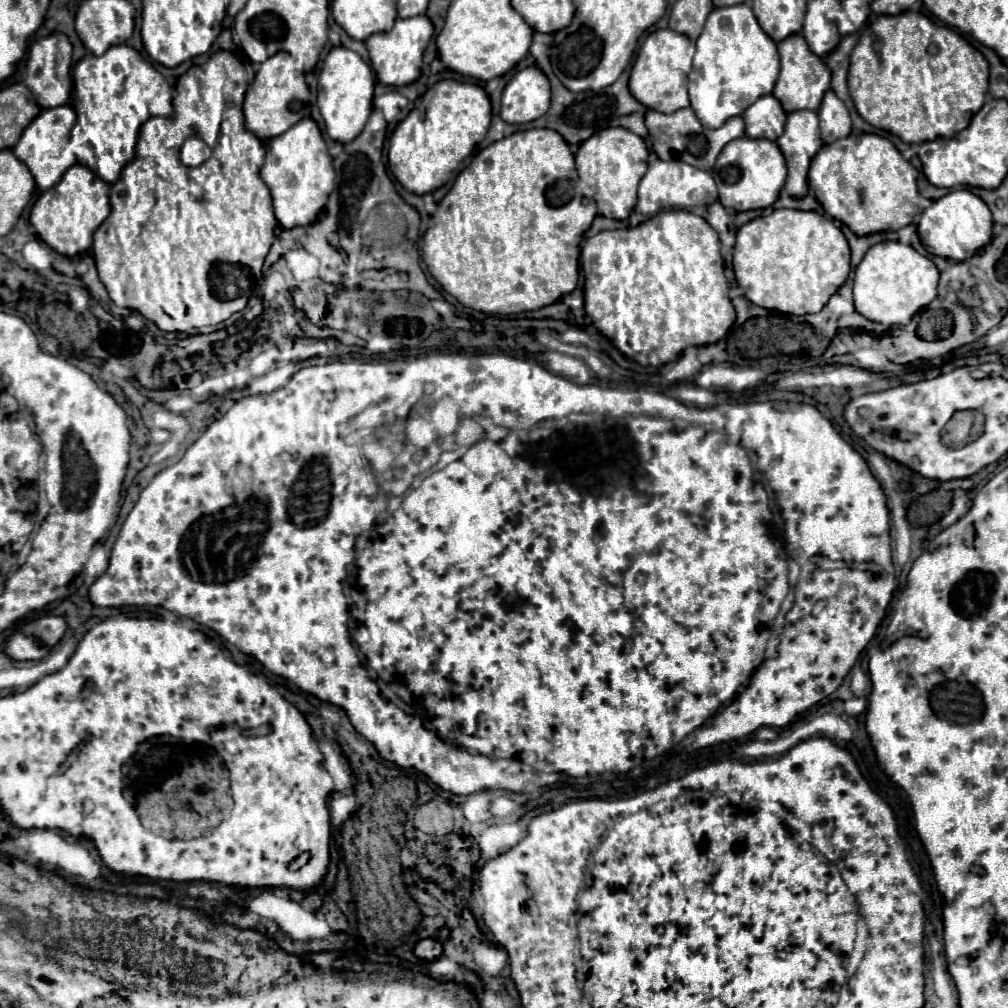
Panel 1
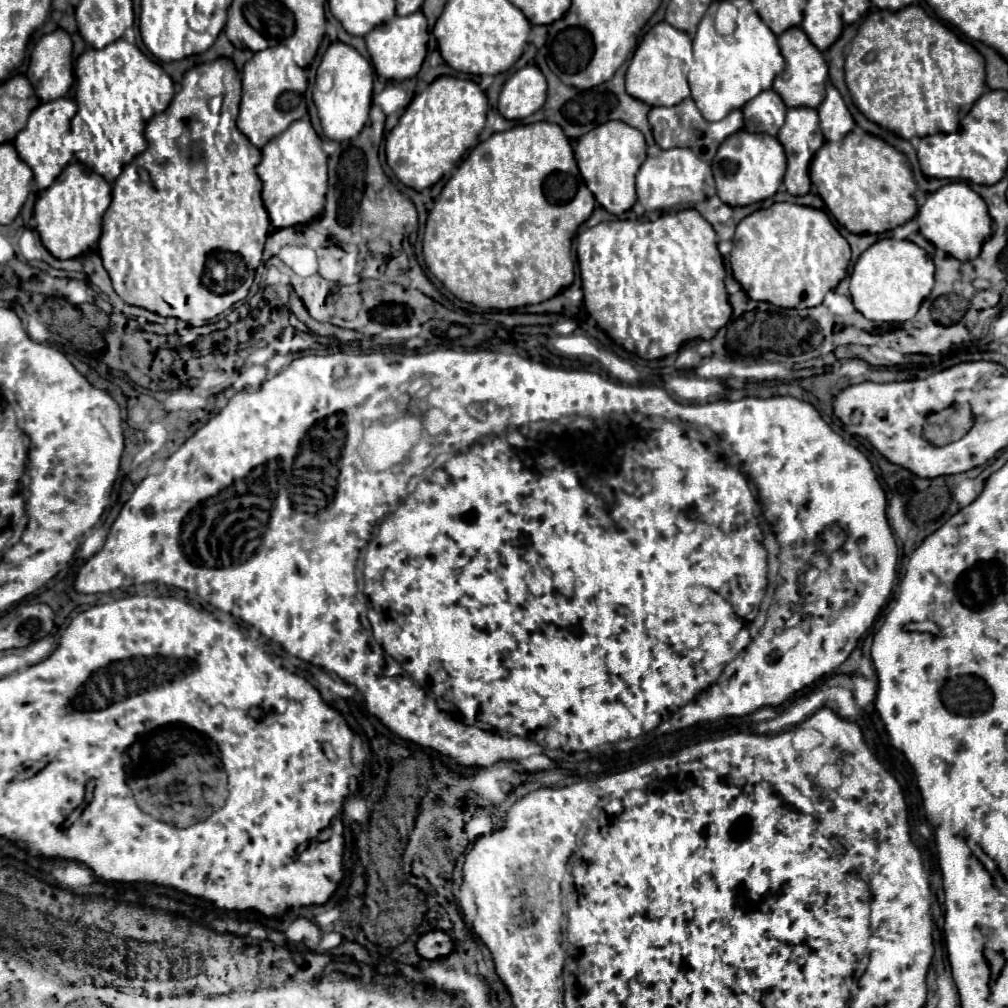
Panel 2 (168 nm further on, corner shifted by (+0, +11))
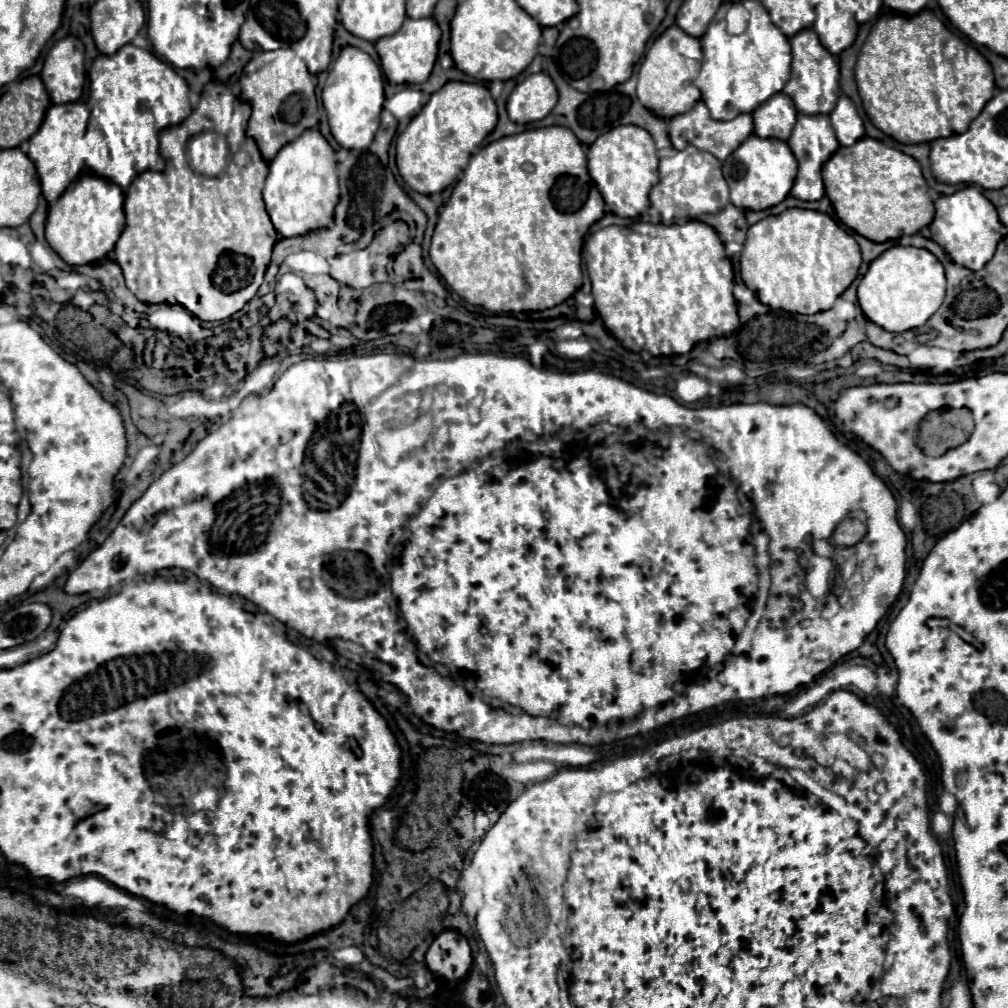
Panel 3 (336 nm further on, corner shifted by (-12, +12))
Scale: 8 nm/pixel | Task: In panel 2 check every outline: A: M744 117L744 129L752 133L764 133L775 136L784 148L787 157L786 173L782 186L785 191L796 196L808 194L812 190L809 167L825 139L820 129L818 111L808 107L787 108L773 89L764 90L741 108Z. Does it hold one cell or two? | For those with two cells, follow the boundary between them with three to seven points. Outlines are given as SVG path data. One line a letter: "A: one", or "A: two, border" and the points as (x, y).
A: two, border (787, 108), (784, 123), (779, 128), (777, 136)

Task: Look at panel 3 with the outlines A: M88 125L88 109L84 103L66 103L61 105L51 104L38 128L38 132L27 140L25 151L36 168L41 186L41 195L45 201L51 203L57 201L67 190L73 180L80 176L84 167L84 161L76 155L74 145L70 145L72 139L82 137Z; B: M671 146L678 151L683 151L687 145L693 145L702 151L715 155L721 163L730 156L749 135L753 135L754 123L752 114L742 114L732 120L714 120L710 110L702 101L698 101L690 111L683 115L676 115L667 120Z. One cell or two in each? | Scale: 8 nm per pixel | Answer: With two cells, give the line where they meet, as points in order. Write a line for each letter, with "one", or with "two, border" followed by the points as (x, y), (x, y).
A: one
B: one

